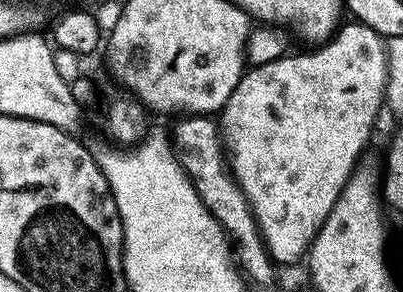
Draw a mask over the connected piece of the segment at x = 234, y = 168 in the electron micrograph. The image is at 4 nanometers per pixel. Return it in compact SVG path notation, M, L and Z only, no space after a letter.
M362 23L340 24L337 32L330 39L322 42L312 53L295 53L273 59L273 63L256 65L244 72L243 78L233 87L233 95L223 104L221 110L221 136L225 142L226 152L229 154L229 168L235 175L235 180L247 196L247 202L255 213L259 223L259 231L263 234L263 241L267 244L267 252L272 261L280 266L291 265L299 256L306 254L311 248L312 241L319 234L319 228L325 223L329 211L337 203L341 191L347 186L356 172L355 160L363 153L367 140L371 137L371 128L379 117L379 108L384 108L387 96L387 47L384 38L379 33Z

